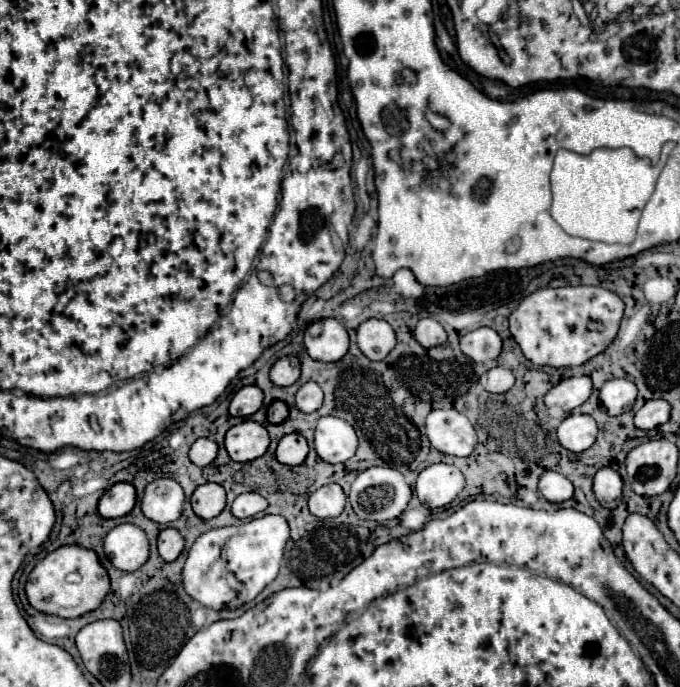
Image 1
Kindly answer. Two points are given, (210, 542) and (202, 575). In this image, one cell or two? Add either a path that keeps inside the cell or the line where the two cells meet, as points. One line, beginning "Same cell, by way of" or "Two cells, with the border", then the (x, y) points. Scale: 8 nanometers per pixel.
Same cell, by way of (205, 557)

